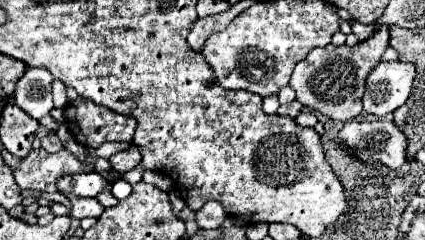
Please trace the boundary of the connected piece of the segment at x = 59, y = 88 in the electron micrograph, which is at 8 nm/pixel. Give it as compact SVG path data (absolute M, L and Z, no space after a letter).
M55 80L53 82L53 98L55 98L55 106L57 108L65 108L67 106L67 96L65 96L65 84Z

